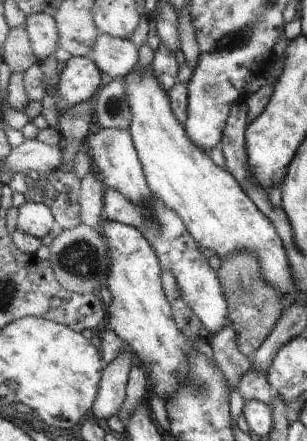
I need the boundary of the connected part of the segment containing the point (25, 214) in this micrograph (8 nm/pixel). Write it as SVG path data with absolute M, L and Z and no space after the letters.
M26 201L18 209L16 228L21 233L38 238L41 241L48 241L49 233L56 223L56 218L51 207L43 203Z

